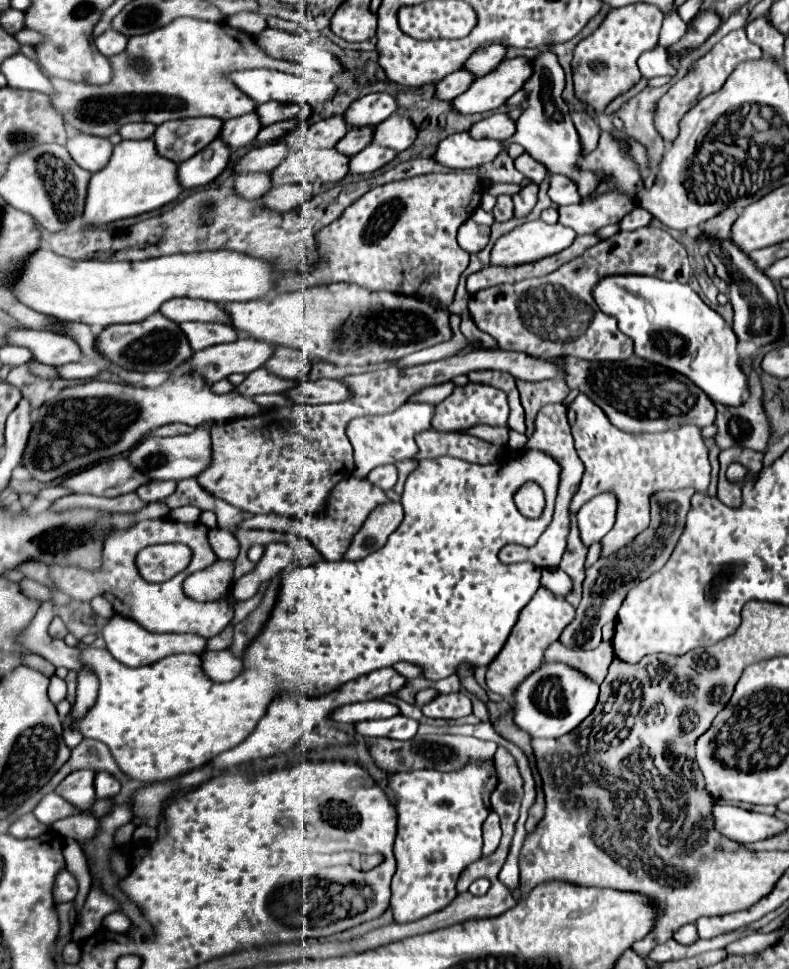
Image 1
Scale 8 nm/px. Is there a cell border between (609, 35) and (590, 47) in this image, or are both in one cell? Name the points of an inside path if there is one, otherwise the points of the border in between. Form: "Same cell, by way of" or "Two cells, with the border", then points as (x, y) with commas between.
Same cell, by way of (605, 51)

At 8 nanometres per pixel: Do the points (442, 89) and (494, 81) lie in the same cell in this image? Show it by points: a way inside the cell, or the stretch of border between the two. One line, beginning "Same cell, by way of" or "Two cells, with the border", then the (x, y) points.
Two cells, with the border (450, 101), (457, 99), (457, 96), (468, 91), (476, 77)

